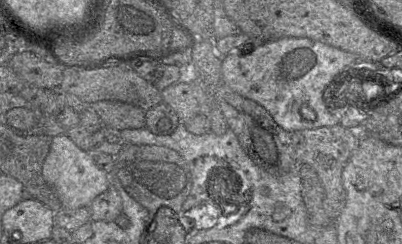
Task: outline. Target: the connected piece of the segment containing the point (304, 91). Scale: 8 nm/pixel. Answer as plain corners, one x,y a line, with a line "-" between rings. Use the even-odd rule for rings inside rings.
283,37
263,42
250,53
242,53
237,48
222,56
222,80
237,94
264,107
285,131
316,129
340,125
338,114
327,107
329,90
337,75
359,59
356,54
320,41
-
303,104
314,110
313,121
301,117

